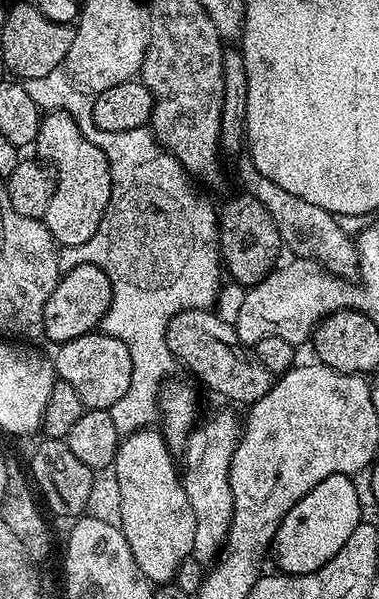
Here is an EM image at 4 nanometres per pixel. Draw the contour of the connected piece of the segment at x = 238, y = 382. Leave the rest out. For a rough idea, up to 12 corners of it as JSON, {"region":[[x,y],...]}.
{"region":[[214,310],[176,314],[168,350],[216,395],[252,405],[272,377]]}

